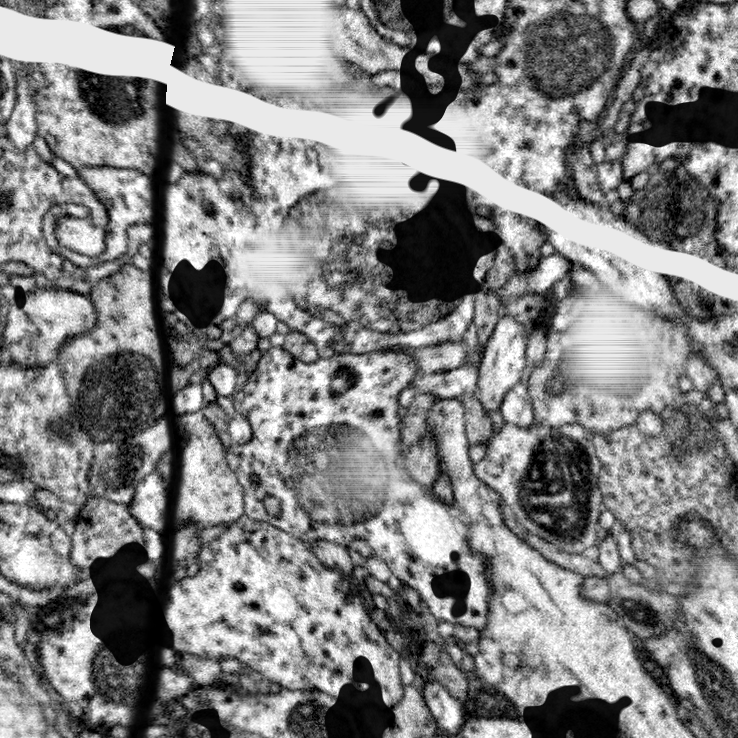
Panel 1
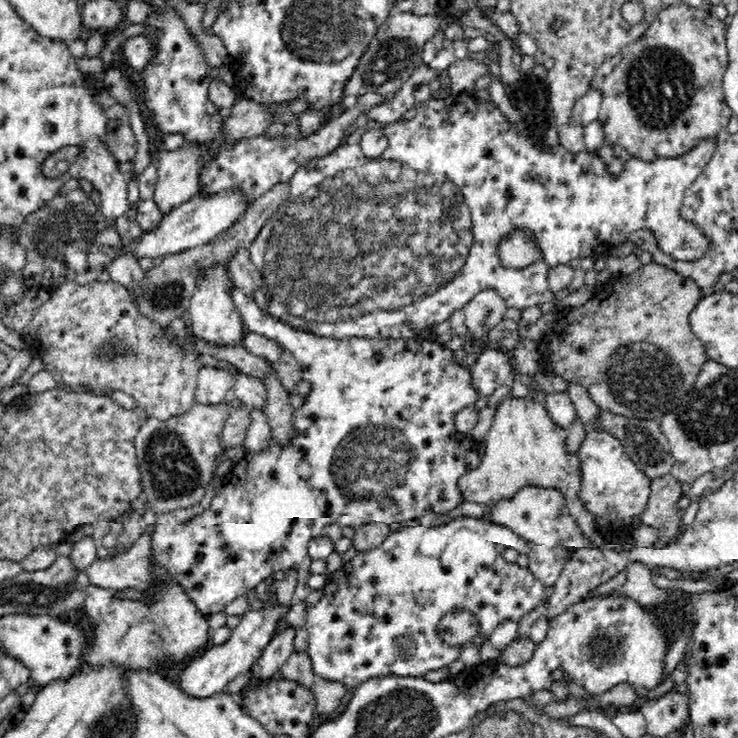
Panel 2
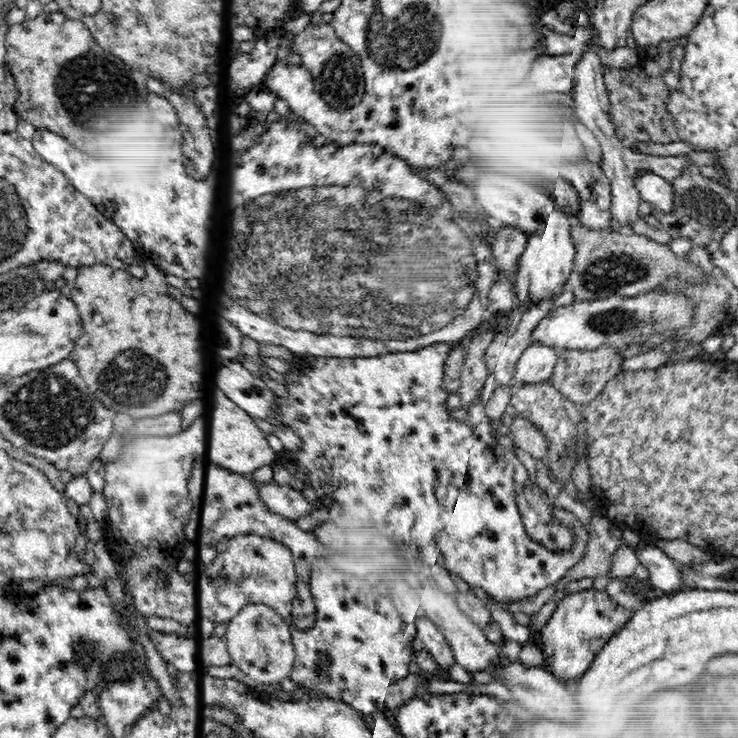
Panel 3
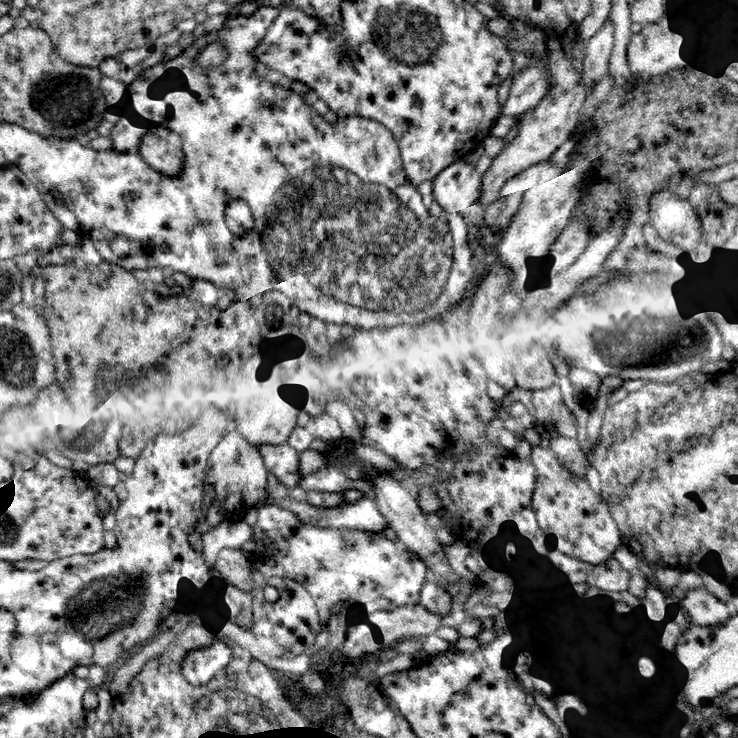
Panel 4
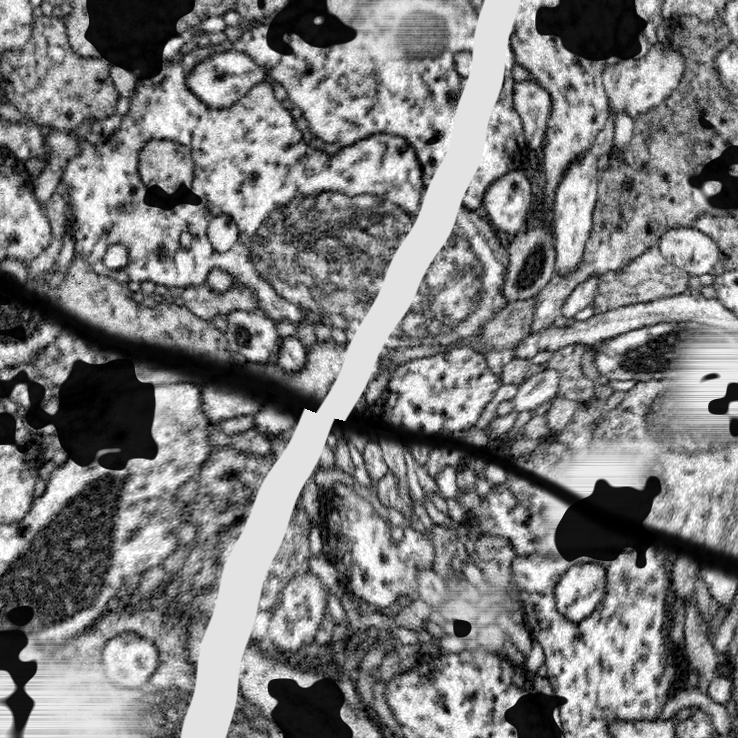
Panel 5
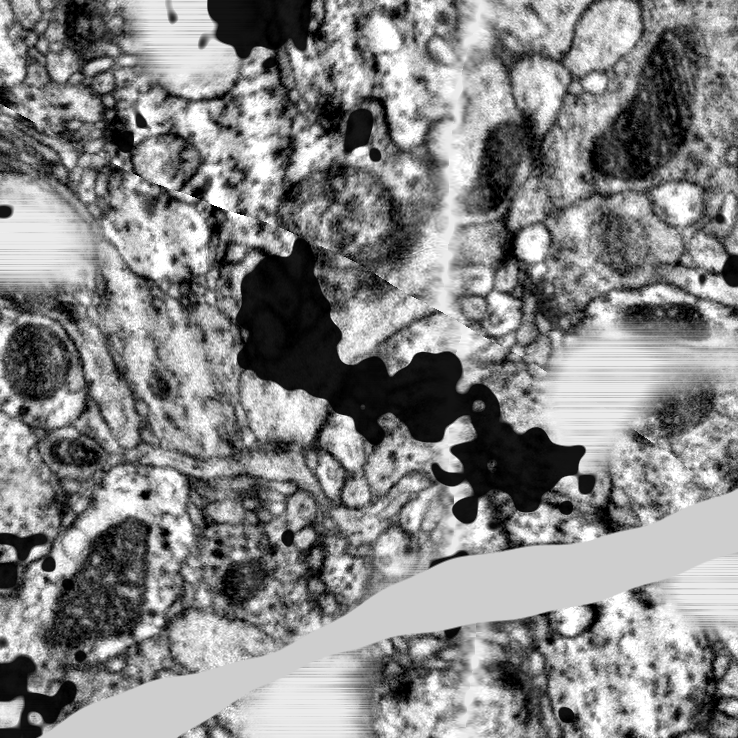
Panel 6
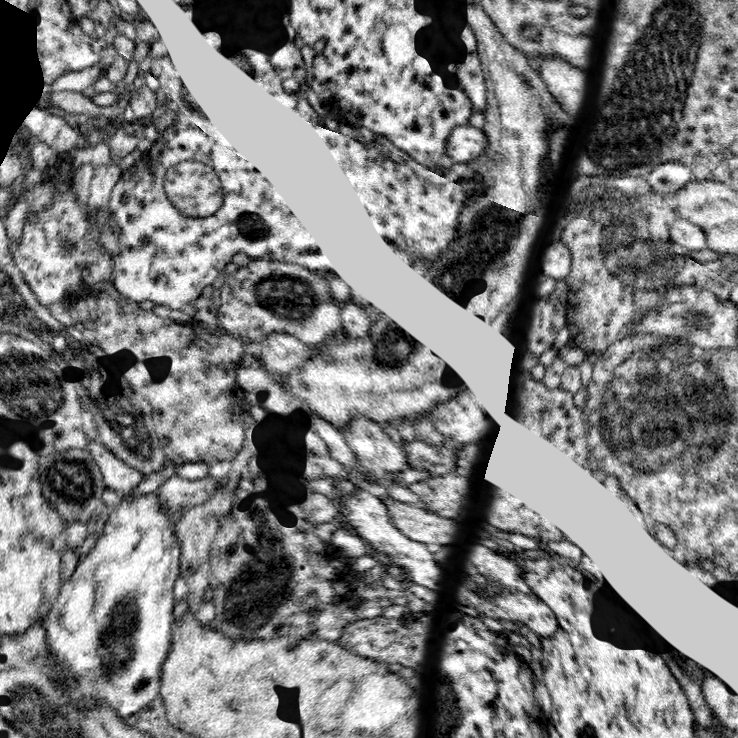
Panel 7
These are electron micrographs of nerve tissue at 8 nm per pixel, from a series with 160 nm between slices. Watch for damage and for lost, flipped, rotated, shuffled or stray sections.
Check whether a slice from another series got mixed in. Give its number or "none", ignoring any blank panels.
none

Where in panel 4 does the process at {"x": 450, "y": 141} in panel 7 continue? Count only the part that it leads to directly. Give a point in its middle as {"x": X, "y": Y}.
{"x": 458, "y": 187}

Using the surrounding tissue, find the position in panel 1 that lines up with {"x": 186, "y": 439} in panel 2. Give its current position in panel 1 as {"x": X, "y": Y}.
{"x": 538, "y": 456}

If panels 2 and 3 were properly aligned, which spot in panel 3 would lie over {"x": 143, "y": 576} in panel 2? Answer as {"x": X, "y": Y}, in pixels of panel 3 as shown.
{"x": 576, "y": 571}

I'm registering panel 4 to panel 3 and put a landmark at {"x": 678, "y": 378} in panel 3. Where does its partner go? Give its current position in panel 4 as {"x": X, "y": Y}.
{"x": 686, "y": 402}

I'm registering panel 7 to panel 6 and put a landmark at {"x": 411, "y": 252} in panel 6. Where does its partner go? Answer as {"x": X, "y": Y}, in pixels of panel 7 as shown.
{"x": 512, "y": 269}

